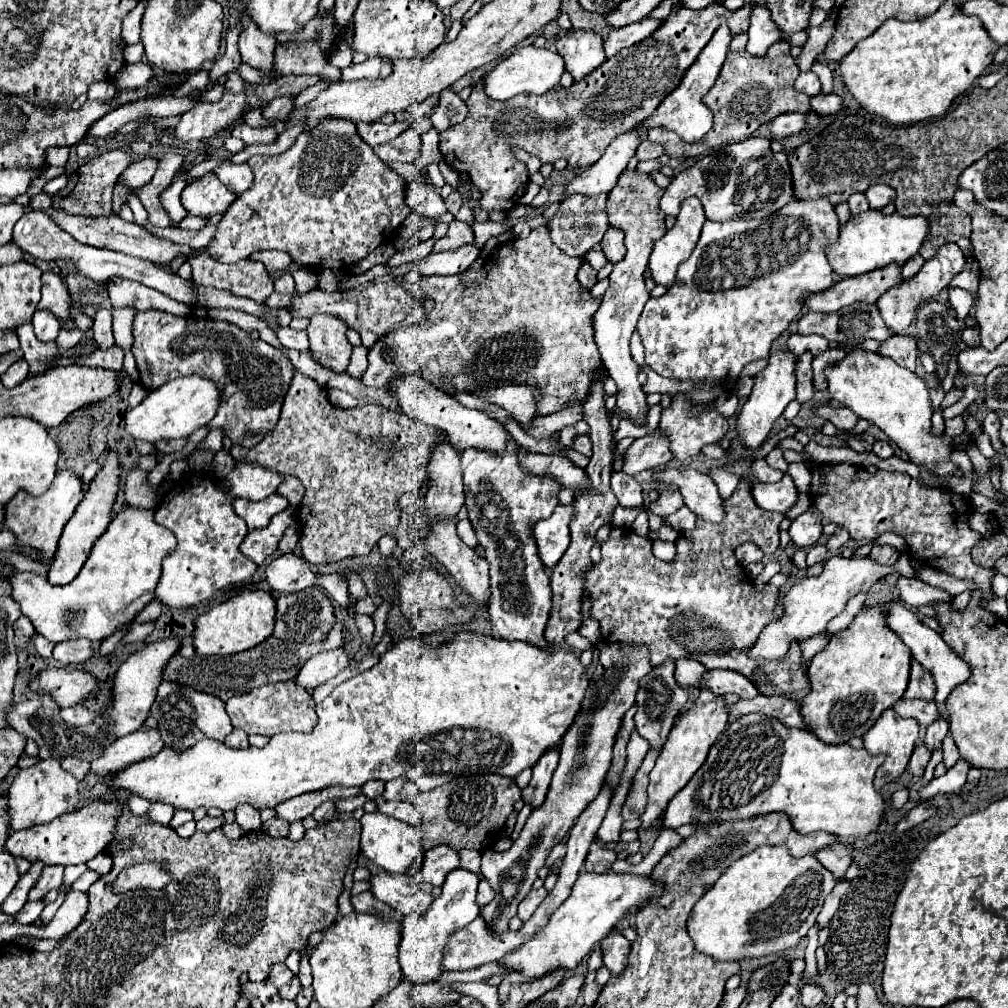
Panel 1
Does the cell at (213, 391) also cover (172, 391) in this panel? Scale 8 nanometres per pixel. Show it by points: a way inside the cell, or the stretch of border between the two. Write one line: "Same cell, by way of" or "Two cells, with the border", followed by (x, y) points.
Same cell, by way of (194, 403)

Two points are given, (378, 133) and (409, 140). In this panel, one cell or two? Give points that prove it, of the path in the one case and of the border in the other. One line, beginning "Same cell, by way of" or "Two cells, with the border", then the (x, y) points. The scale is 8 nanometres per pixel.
Two cells, with the border (373, 147), (380, 146), (381, 144), (386, 144), (387, 142), (391, 142), (391, 140), (398, 138), (409, 126)

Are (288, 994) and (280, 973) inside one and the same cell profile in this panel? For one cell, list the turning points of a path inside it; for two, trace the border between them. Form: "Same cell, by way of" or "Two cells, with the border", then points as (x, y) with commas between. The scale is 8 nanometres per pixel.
Two cells, with the border (278, 989), (281, 986), (284, 986), (285, 984), (291, 983), (291, 980), (294, 978), (294, 975)

